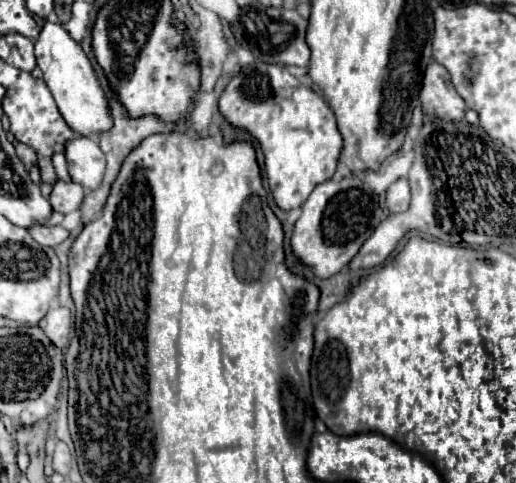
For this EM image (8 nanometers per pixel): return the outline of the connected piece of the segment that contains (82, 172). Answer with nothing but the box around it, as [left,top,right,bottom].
[65,136,105,190]

